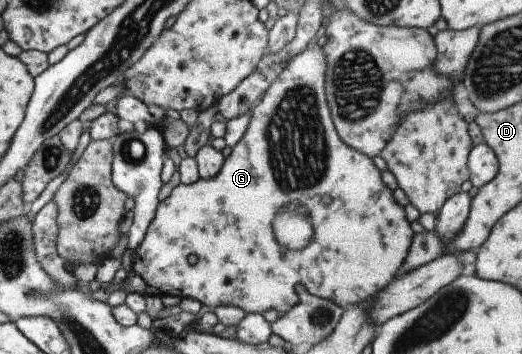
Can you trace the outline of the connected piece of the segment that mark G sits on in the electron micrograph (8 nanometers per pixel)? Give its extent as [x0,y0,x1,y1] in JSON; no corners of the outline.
[122,47,413,314]

